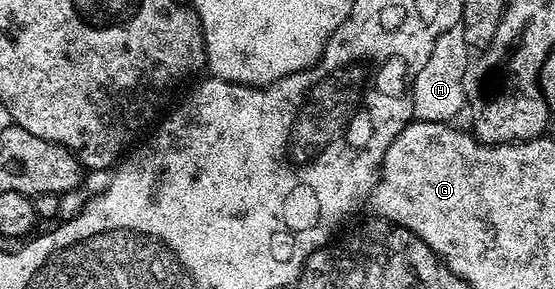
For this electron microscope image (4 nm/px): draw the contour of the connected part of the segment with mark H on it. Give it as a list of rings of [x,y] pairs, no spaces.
[[[451,26],[439,38],[435,38],[435,46],[431,46],[431,58],[419,70],[413,79],[411,91],[408,93],[410,102],[413,103],[413,120],[435,122],[436,124],[449,124],[466,107],[465,78],[471,68],[471,49],[467,38],[463,38],[463,26]]]

